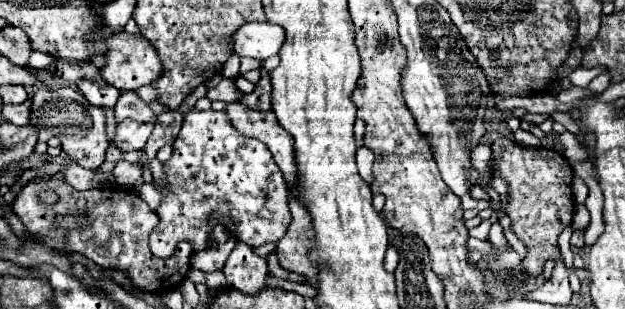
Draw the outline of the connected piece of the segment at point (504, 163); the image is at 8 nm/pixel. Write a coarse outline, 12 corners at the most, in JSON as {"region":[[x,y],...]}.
{"region":[[491,144],[491,176],[527,248],[523,274],[563,260],[573,170],[561,152]]}

